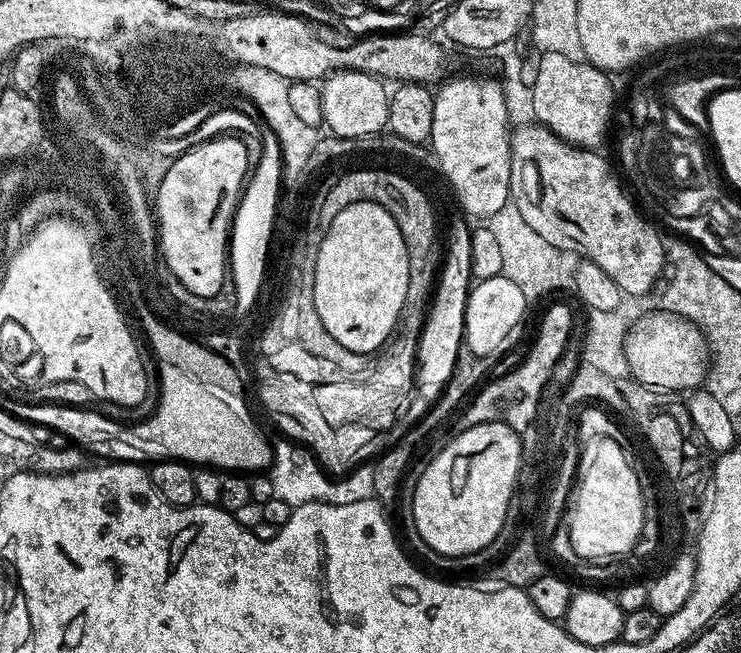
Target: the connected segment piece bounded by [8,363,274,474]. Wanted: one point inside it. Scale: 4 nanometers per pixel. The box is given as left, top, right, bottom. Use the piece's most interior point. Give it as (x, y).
(197, 423)

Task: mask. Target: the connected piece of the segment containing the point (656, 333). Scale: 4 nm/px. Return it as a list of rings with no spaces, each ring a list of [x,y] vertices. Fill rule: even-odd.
[[[648,312],[631,321],[624,337],[624,354],[631,379],[672,394],[688,394],[705,383],[710,349],[704,333],[676,312]]]

